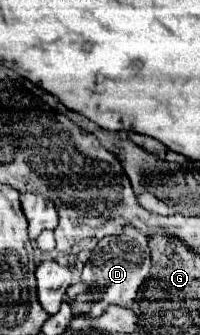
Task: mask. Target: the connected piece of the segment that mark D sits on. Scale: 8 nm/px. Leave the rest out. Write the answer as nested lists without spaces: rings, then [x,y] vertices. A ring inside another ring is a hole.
[[[125,224],[119,236],[103,236],[91,252],[89,264],[85,264],[81,280],[89,284],[89,290],[79,294],[71,302],[73,312],[91,312],[91,316],[99,316],[103,308],[109,304],[131,306],[137,288],[149,276],[149,244],[147,236],[137,230],[133,224]]]

